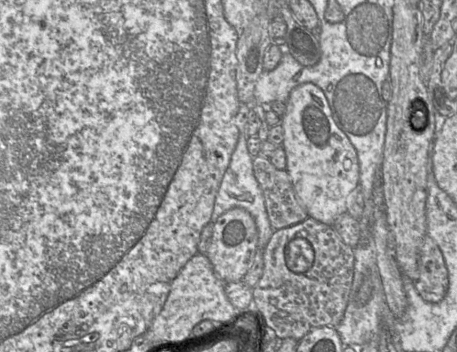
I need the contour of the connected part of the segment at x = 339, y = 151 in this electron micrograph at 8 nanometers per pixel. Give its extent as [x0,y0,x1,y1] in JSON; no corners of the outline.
[282,83,359,226]

